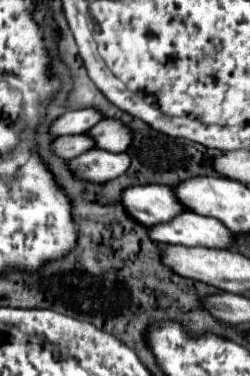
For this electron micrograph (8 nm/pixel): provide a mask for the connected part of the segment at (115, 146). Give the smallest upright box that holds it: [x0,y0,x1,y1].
[87,119,133,153]

